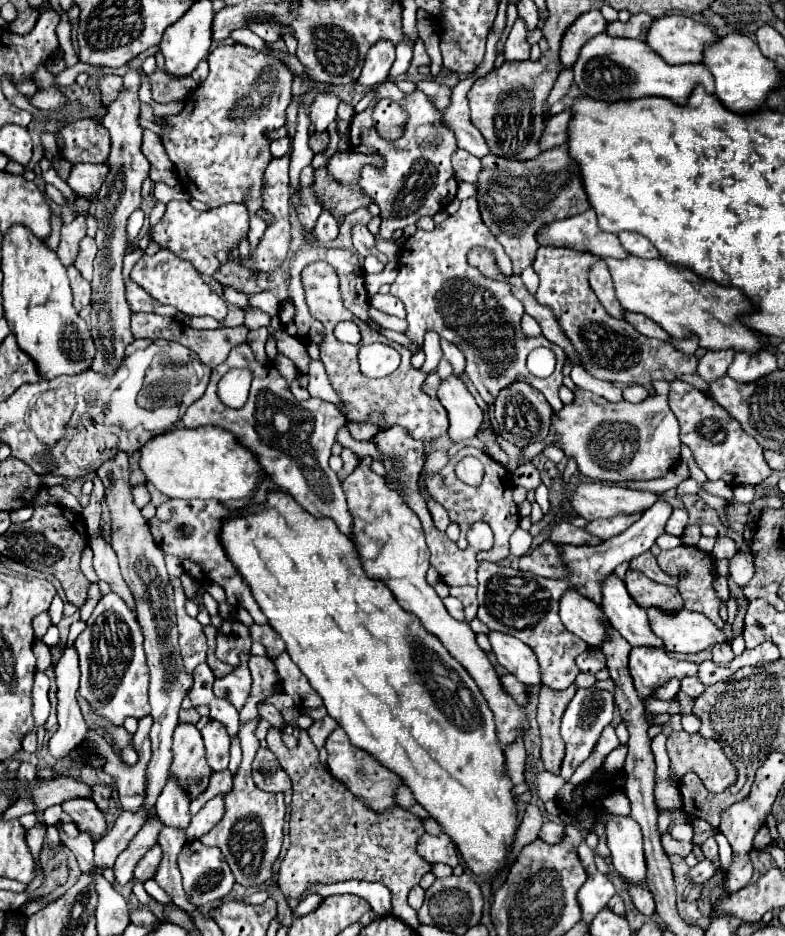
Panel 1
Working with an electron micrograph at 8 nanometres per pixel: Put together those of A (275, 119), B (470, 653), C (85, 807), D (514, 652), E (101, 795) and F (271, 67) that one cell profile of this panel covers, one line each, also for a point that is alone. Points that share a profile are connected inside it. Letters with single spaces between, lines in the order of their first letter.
A F
B
C
D
E

